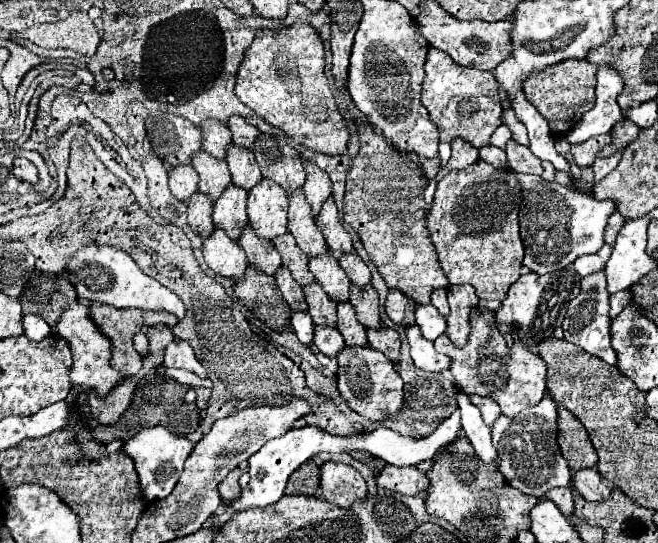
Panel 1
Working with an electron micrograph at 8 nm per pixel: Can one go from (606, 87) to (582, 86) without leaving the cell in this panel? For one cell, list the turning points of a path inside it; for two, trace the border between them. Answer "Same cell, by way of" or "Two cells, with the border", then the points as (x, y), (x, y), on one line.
Two cells, with the border (566, 137), (575, 125), (579, 123), (583, 114), (595, 107), (597, 64)

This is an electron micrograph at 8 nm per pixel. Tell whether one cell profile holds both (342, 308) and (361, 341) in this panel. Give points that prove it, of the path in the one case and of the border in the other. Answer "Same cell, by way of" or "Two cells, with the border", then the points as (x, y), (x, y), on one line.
Same cell, by way of (358, 336)

